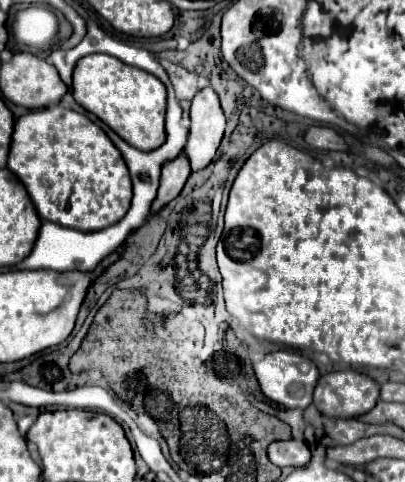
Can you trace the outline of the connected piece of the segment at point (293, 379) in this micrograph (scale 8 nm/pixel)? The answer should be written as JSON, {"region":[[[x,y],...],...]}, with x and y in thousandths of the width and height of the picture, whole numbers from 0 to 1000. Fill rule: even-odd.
{"region":[[[684,726],[684,730],[659,734],[625,763],[644,797],[644,809],[664,830],[699,838],[704,846],[758,846],[773,834],[773,805],[788,788],[788,768],[768,743],[753,743],[714,726]]]}

